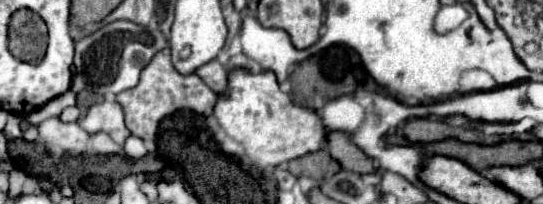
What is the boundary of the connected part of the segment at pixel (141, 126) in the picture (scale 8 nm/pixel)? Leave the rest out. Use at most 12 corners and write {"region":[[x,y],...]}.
{"region":[[163,49],[137,87],[121,91],[127,129],[155,139],[161,119],[191,109],[209,117],[215,93],[181,75]]}

